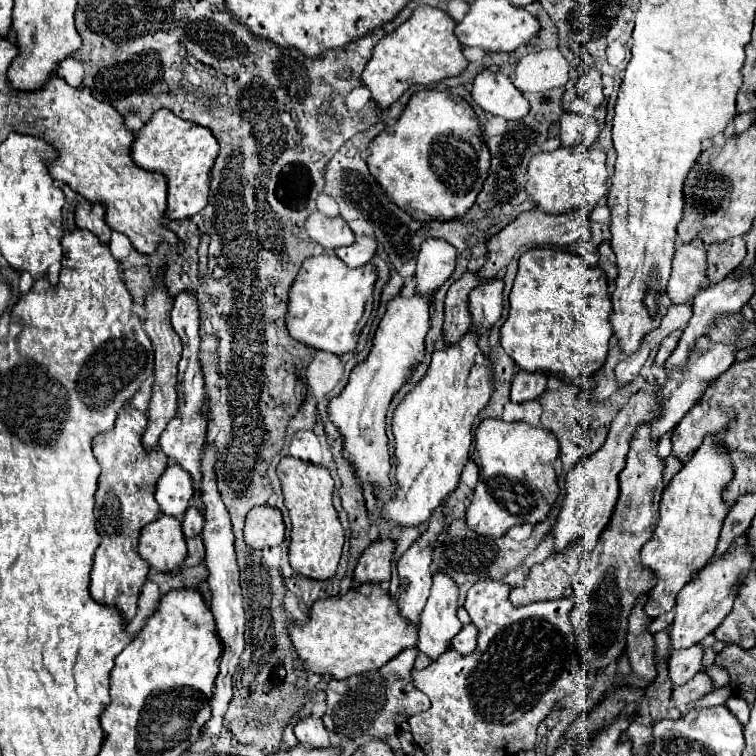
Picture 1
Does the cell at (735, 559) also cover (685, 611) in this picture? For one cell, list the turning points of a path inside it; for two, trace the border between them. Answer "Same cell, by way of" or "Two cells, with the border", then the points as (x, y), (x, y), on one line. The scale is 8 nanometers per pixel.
Same cell, by way of (726, 583), (707, 590)

